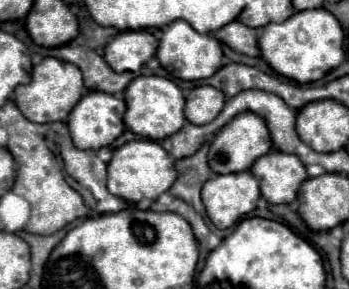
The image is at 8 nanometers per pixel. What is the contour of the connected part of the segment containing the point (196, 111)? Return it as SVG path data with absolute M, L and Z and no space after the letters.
M199 85L191 89L185 103L185 117L193 125L205 125L213 121L225 105L225 95L211 85Z

